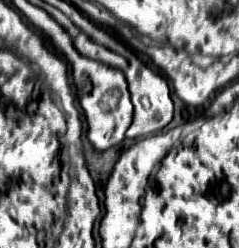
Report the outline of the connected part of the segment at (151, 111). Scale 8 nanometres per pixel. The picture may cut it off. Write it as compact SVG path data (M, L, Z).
M122 57L124 65L124 77L128 81L128 89L132 95L132 105L134 105L134 121L126 131L128 139L136 139L142 135L150 135L154 131L164 129L173 119L174 104L170 99L170 89L168 89L168 81L162 75L156 75L152 69L148 69L140 59L134 57L134 63L126 61Z

